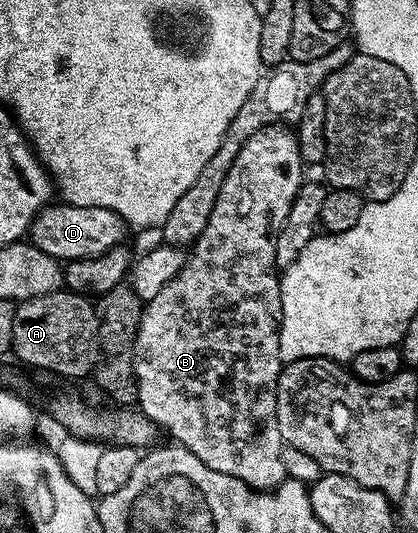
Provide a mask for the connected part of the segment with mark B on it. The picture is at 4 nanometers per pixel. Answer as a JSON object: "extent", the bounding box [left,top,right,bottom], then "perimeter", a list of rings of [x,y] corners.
{"extent":[136,123,302,491],"perimeter":[[[272,123],[259,128],[240,148],[221,192],[210,212],[209,223],[190,247],[190,254],[185,258],[184,267],[164,288],[160,289],[153,300],[144,303],[144,312],[140,324],[136,326],[136,380],[138,381],[138,410],[156,423],[157,428],[169,431],[175,442],[185,447],[190,453],[200,456],[202,465],[218,469],[238,481],[242,481],[254,491],[272,491],[280,486],[286,478],[286,465],[282,465],[282,449],[286,446],[280,435],[276,420],[276,390],[282,360],[280,357],[280,275],[275,263],[275,247],[278,245],[279,231],[290,214],[295,195],[302,184],[300,177],[302,160],[300,146],[296,140],[295,130],[291,126]]]}

